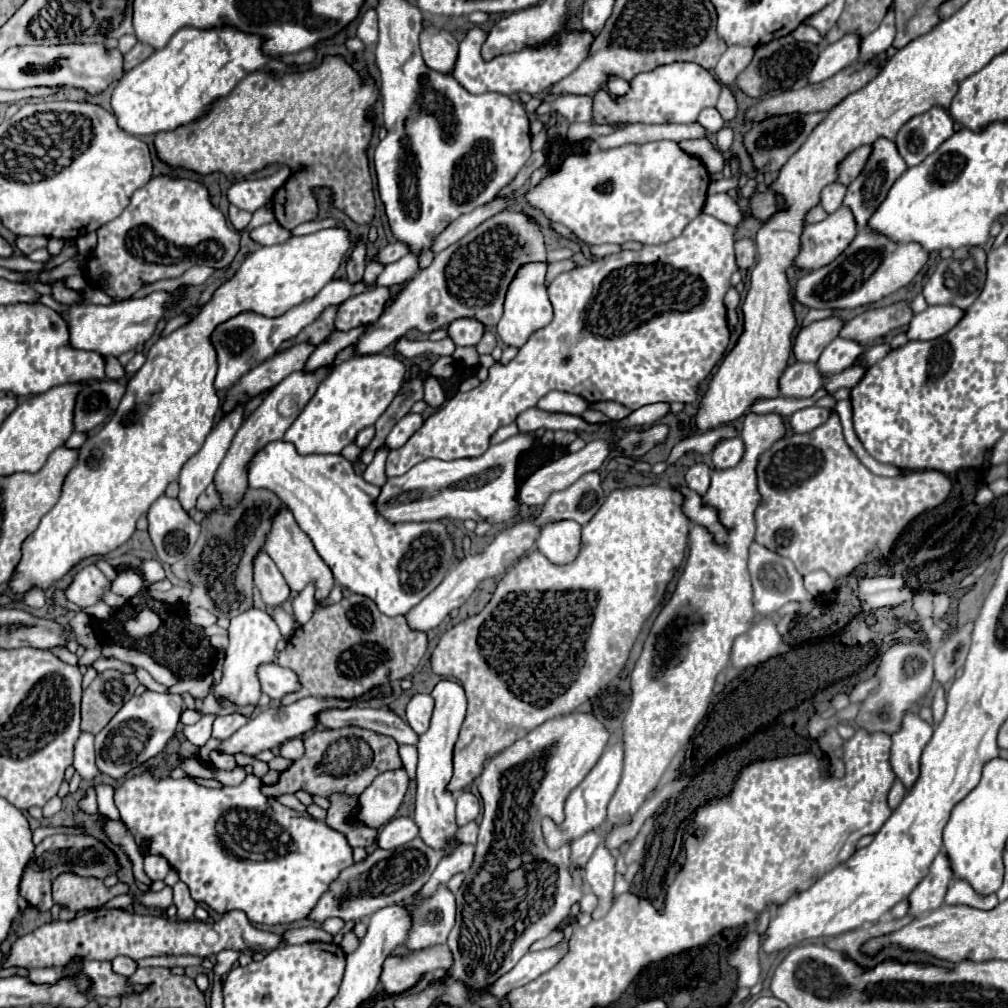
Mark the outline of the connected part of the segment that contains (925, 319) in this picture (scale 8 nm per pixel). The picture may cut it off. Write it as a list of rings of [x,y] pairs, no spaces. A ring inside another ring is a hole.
[[[952,305],[928,307],[926,311],[912,317],[906,335],[912,341],[938,339],[944,333],[948,333],[954,325],[958,325],[958,321],[964,317],[964,313],[966,311],[960,311],[960,307],[952,307]]]

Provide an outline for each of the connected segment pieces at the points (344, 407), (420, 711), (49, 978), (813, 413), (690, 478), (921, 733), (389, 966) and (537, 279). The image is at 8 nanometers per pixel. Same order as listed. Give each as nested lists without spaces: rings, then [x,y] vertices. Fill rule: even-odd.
[[[356,355],[348,361],[336,365],[324,381],[318,385],[314,397],[308,401],[304,411],[298,415],[298,419],[290,425],[290,429],[284,435],[284,441],[292,443],[300,455],[312,455],[312,453],[340,453],[346,445],[354,443],[356,435],[364,429],[376,423],[376,419],[386,411],[386,407],[396,397],[396,391],[400,391],[404,383],[406,367],[396,359],[388,355]]]
[[[414,695],[406,707],[406,717],[410,727],[422,735],[430,727],[430,717],[434,709],[434,699],[430,695]]]
[[[52,967],[52,969],[30,969],[28,979],[32,983],[54,983],[64,975],[76,975],[76,969],[62,969],[62,967]]]
[[[806,407],[806,409],[796,411],[790,417],[790,429],[794,433],[810,433],[818,425],[822,425],[828,417],[830,417],[830,411],[828,409],[822,409],[822,407]]]
[[[696,463],[688,469],[686,473],[686,483],[690,489],[698,491],[698,493],[706,493],[710,487],[710,467],[704,463]]]
[[[908,713],[902,721],[902,729],[892,735],[890,763],[906,791],[912,789],[916,775],[920,775],[920,751],[924,751],[930,737],[932,725],[922,721],[916,713]]]
[[[446,943],[410,955],[390,955],[384,961],[380,975],[382,991],[388,995],[400,995],[412,989],[428,971],[434,971],[438,967],[452,967],[452,951],[448,951]]]
[[[528,263],[520,267],[516,279],[510,283],[504,303],[504,315],[496,327],[498,339],[504,345],[520,349],[530,339],[532,333],[536,333],[538,329],[546,327],[552,321],[552,305],[544,287],[544,275],[546,275],[546,263]]]

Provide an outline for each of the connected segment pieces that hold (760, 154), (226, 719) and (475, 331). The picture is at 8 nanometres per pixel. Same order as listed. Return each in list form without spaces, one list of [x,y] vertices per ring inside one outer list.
[[[810,113],[810,115],[778,115],[778,117],[770,117],[766,121],[754,123],[750,125],[748,133],[744,135],[744,145],[752,155],[754,161],[754,169],[760,173],[770,173],[770,171],[778,171],[800,147],[802,143],[808,139],[808,135],[812,133],[812,129],[824,119],[826,113]]]
[[[232,713],[232,715],[220,715],[216,717],[216,725],[212,725],[212,737],[214,739],[228,739],[232,733],[236,733],[244,723],[248,721],[248,717],[240,715],[240,713]]]
[[[456,319],[448,325],[448,337],[460,345],[476,345],[484,335],[484,325],[478,319]]]

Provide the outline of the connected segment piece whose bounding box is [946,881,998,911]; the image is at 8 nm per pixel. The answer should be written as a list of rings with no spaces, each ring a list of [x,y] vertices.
[[[952,881],[950,889],[946,893],[946,903],[948,905],[968,905],[968,907],[988,911],[988,909],[994,909],[998,905],[998,897],[996,895],[982,897],[966,881]]]

